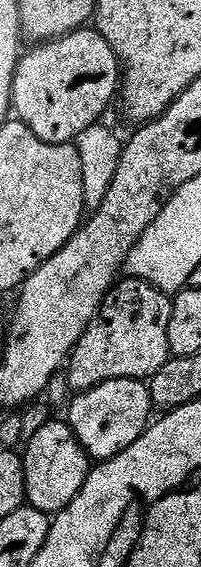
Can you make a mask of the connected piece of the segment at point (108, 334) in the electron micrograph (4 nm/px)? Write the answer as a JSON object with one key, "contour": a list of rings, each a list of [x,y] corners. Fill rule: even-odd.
{"contour":[[[125,277],[108,291],[96,318],[72,349],[66,363],[68,386],[72,392],[83,392],[106,380],[139,378],[149,380],[167,364],[168,329],[172,315],[172,298],[155,290],[148,282]]]}

